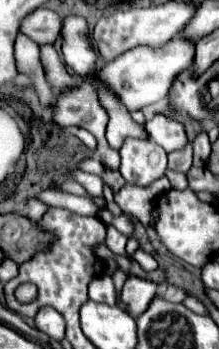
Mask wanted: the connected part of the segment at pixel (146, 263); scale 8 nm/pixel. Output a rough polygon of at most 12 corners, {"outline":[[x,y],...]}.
{"outline":[[137,249],[135,259],[145,271],[157,269],[155,257]]}

